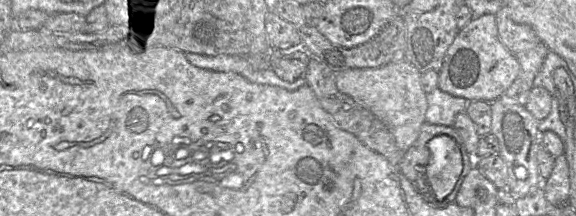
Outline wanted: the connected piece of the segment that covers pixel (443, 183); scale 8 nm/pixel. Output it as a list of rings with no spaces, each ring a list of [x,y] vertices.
[[[446,134],[433,137],[427,144],[430,151],[426,167],[430,193],[443,200],[454,189],[463,170],[463,156],[455,139]]]

